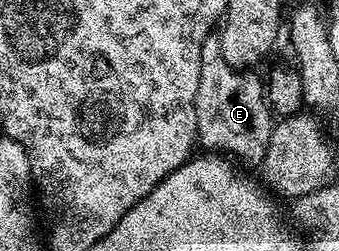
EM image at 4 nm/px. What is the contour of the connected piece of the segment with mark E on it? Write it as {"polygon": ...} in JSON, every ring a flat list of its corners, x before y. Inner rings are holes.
{"polygon":[[210,36,201,49,201,71,199,72,199,92,195,92,195,124,197,125,196,141,205,145,209,152,220,152,230,159,241,162,260,164,267,152,267,144,271,140,271,132,275,125,274,115,269,109,267,90,255,75,244,69,227,64,223,60,221,39]]}

